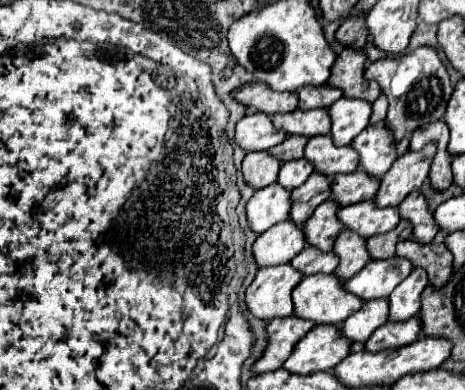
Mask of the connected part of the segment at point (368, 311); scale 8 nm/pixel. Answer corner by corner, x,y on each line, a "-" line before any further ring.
388,299
364,301
362,307
340,325
340,335
352,343
354,341
364,343
380,325
386,323
386,317
388,317

